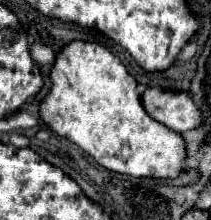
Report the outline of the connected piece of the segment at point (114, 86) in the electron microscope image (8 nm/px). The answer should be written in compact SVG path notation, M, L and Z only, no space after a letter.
M72 41L66 45L52 67L52 89L40 105L42 119L50 125L54 133L76 143L88 155L96 159L104 169L130 175L130 177L152 177L152 179L178 179L188 171L186 167L186 145L184 139L168 129L166 125L154 121L142 107L136 79L126 71L116 55L98 43Z

